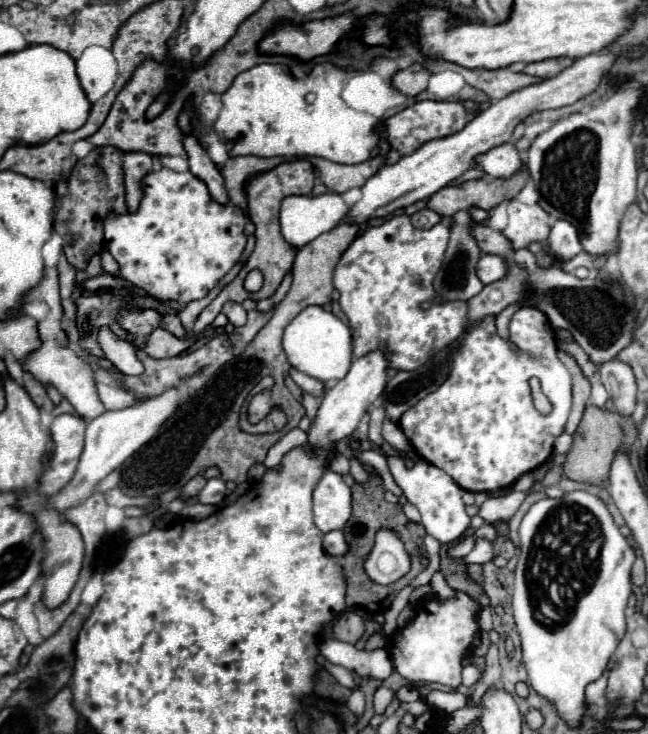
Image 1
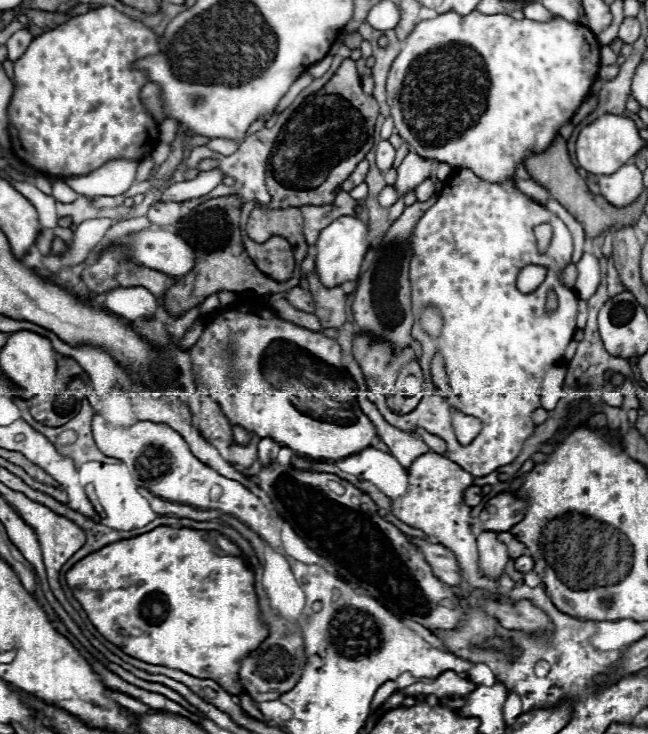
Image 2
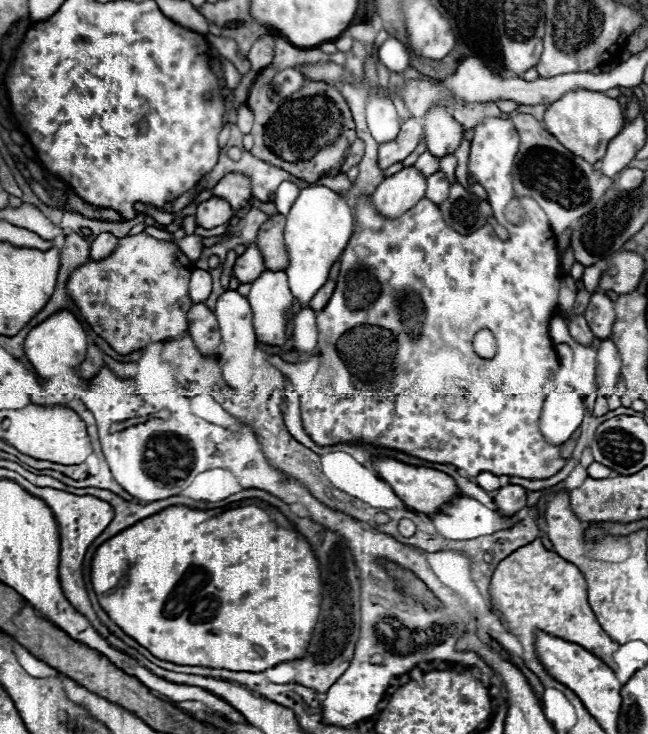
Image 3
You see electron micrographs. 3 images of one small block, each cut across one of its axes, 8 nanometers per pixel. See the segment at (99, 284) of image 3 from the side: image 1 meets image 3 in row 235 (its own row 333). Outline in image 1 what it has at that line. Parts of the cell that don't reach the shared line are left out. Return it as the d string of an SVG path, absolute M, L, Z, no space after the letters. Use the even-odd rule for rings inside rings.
M142 310L142 312L122 312L120 314L120 324L126 332L134 332L136 334L136 342L134 346L140 348L144 346L146 336L160 326L162 316L156 310ZM108 328L100 330L98 342L106 354L106 358L126 376L140 376L144 374L144 364L138 358L136 348L126 342L126 340L118 340Z

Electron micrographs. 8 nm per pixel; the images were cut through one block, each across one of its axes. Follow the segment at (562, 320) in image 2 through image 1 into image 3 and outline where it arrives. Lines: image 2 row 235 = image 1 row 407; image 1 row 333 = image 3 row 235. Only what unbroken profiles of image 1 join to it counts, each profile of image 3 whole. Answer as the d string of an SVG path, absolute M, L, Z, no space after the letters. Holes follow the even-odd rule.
M484 118L474 126L468 170L488 192L494 216L500 216L500 224L510 230L508 242L500 240L492 226L484 226L468 236L454 232L428 198L422 198L414 208L392 220L376 212L370 196L358 198L356 226L340 258L342 268L336 290L326 308L318 312L322 370L318 370L312 382L308 402L302 402L304 430L318 446L366 444L392 448L426 462L454 464L470 476L488 470L496 476L520 476L528 480L550 478L568 462L558 460L560 446L548 444L540 432L542 404L554 388L556 370L560 370L556 350L548 336L548 324L552 310L558 306L560 288L556 238L546 214L532 198L520 198L526 214L520 224L512 224L504 218L504 208L514 198L510 176L518 146L518 132L510 118ZM360 324L372 324L382 330L376 332L376 342L370 342L370 336L364 340L364 334L348 342L354 344L350 346L350 354L354 352L356 356L340 360L336 352L336 344L340 344L338 338ZM482 328L492 330L498 342L498 352L490 360L480 358L472 348L472 338Z

